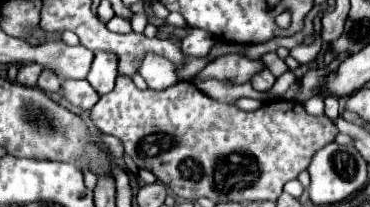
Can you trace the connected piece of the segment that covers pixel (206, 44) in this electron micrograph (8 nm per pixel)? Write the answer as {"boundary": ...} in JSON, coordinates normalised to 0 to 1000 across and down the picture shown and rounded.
{"boundary":[[[508,130],[508,179],[486,198],[486,237],[503,275],[557,275],[573,227],[578,227],[578,179],[524,130]]]}

